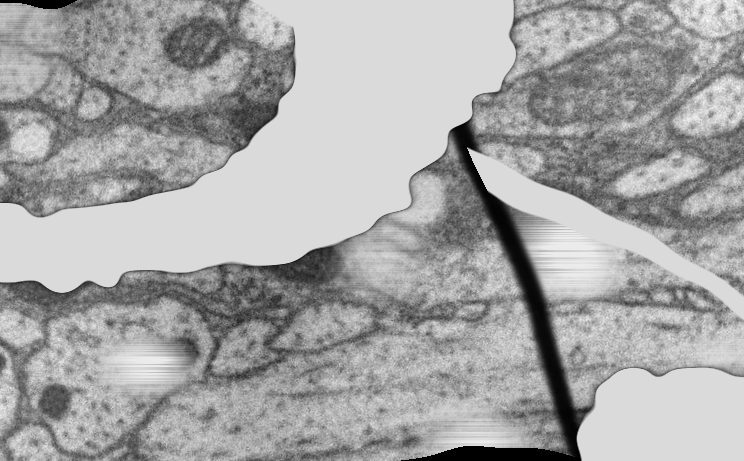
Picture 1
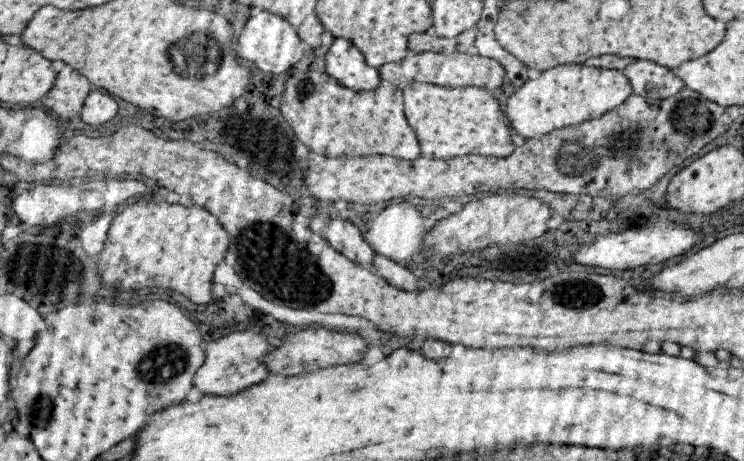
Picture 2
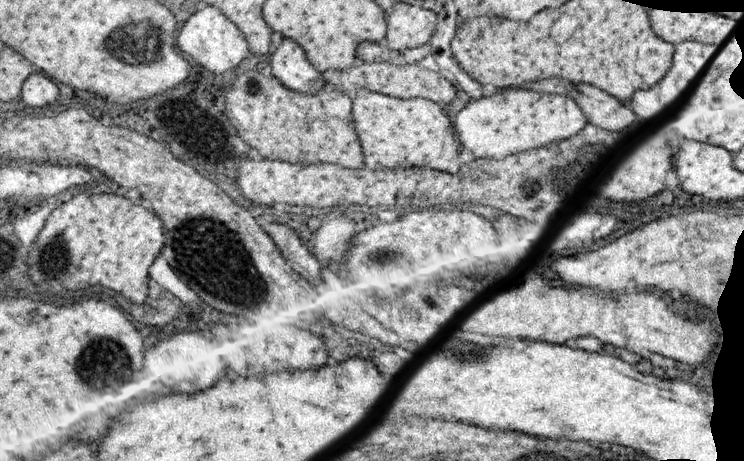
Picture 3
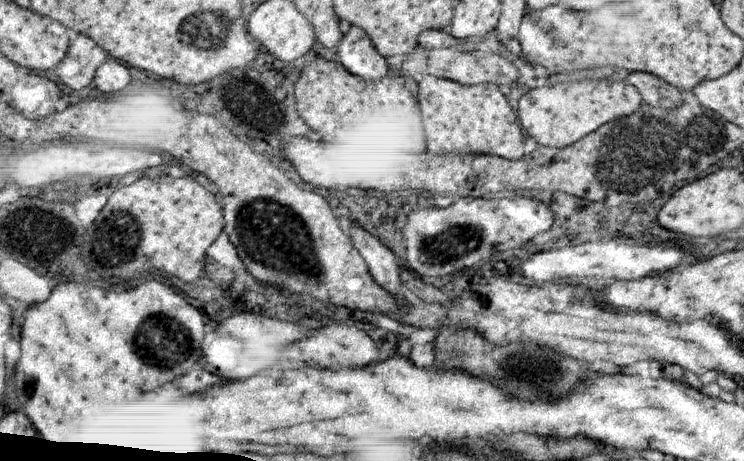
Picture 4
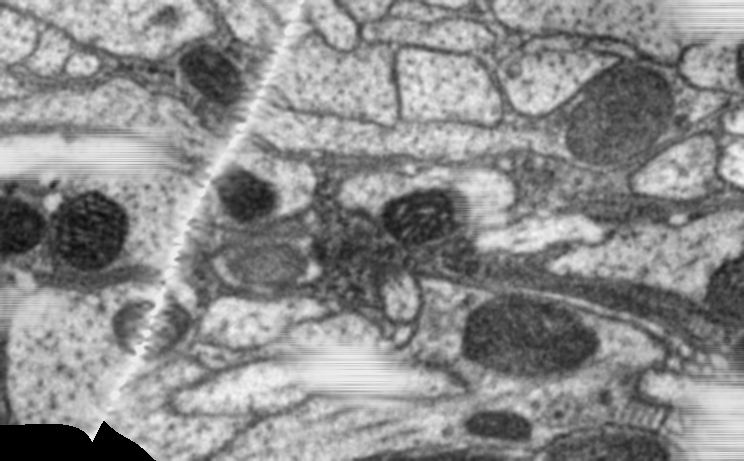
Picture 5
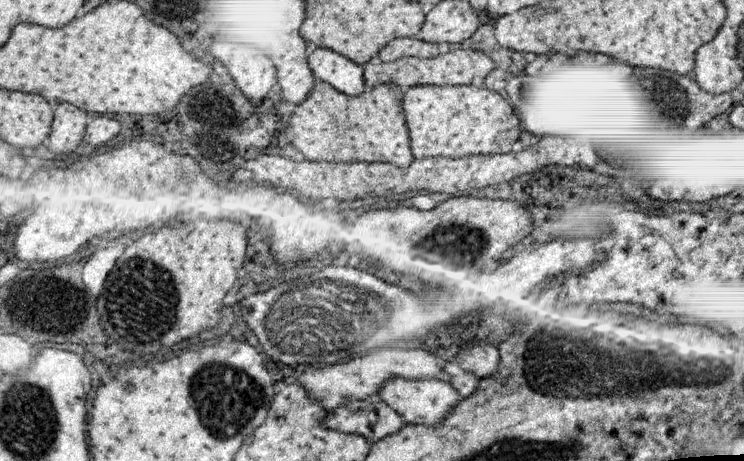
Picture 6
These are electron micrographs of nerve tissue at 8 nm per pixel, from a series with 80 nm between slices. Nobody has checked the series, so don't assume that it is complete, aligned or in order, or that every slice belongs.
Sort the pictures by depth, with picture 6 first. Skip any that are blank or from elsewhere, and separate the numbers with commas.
6, 5, 4, 3, 2, 1

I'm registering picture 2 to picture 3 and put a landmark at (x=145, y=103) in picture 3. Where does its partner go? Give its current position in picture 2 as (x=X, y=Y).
(x=200, y=112)

